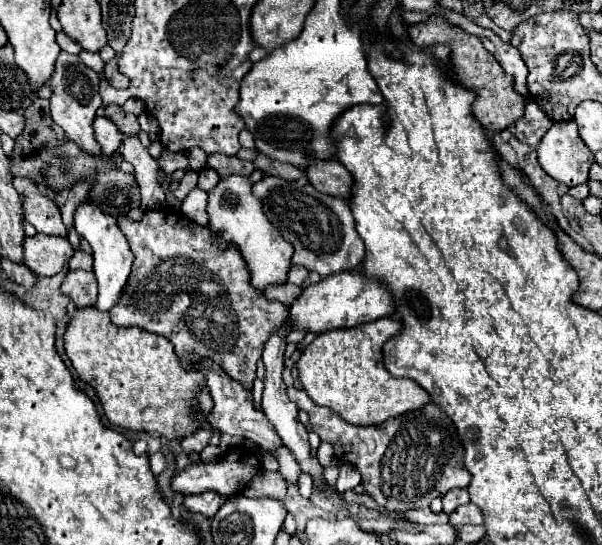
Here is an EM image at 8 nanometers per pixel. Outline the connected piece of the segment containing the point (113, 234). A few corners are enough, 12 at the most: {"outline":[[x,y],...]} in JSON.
{"outline":[[92,203],[74,225],[94,257],[98,299],[108,313],[130,275],[130,247],[116,219]]}

